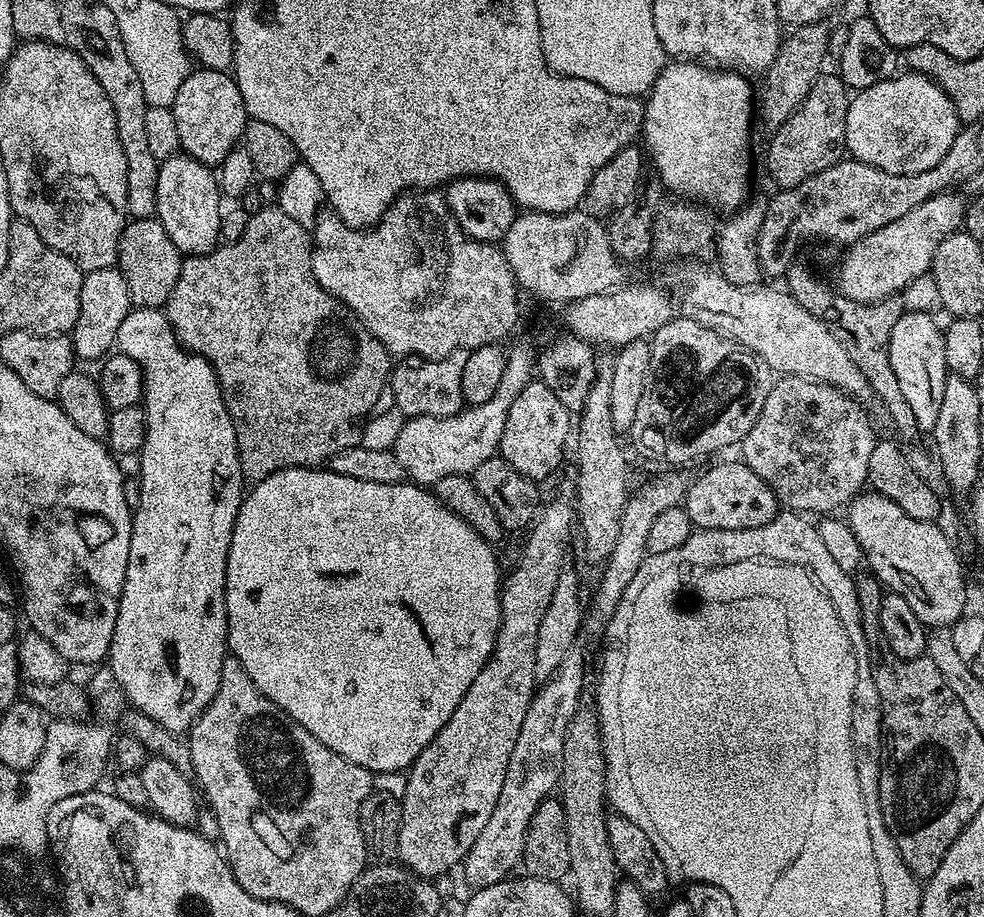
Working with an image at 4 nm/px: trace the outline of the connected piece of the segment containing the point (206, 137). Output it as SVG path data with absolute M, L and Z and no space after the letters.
M201 66L189 71L171 109L178 121L178 138L183 155L193 156L198 162L209 166L220 166L243 141L250 119L242 102L242 90L238 90L235 79L227 71L219 72Z

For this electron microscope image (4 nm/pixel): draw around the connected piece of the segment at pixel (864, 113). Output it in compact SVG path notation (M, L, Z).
M911 70L905 73L905 76L897 74L869 88L859 89L849 99L844 147L851 159L866 162L878 170L886 170L886 174L917 176L922 170L930 170L938 166L938 162L942 162L942 158L950 150L950 142L954 142L960 131L962 122L956 117L951 98L930 77Z

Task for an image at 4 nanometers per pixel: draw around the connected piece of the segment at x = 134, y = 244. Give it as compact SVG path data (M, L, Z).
M129 219L128 225L122 230L116 264L126 278L126 286L135 307L163 309L178 283L178 274L184 261L185 257L178 250L178 246L170 242L170 234L166 234L160 220Z

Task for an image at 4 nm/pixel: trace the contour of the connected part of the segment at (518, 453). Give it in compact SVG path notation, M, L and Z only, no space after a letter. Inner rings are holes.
M536 378L524 387L522 394L514 398L510 406L510 414L506 418L506 426L502 430L502 438L498 455L518 474L537 482L543 482L547 476L552 476L556 472L556 467L564 460L564 447L569 447L570 433L574 428L573 417L558 402L554 390L546 386L544 381Z

